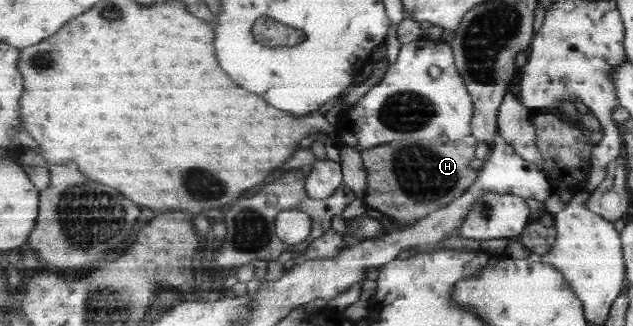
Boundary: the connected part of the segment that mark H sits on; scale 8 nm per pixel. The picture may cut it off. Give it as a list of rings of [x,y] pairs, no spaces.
[[[471,134],[461,141],[449,139],[443,142],[441,138],[399,140],[363,150],[365,166],[369,172],[369,193],[360,204],[360,208],[369,207],[382,212],[403,225],[414,225],[417,221],[435,214],[459,199],[478,182],[480,169],[471,167],[471,161],[477,159],[477,145],[479,145],[479,138]]]

